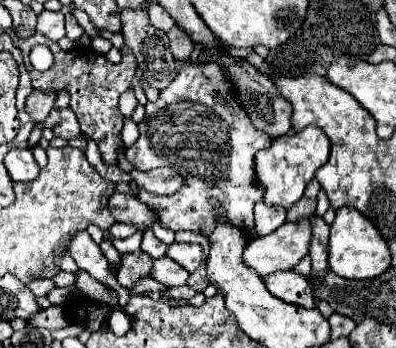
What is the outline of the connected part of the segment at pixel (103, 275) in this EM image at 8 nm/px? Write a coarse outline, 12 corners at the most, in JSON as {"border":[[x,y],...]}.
{"border":[[87,231],[73,235],[69,253],[79,269],[109,285],[121,307],[133,297],[109,273],[109,261]]}

